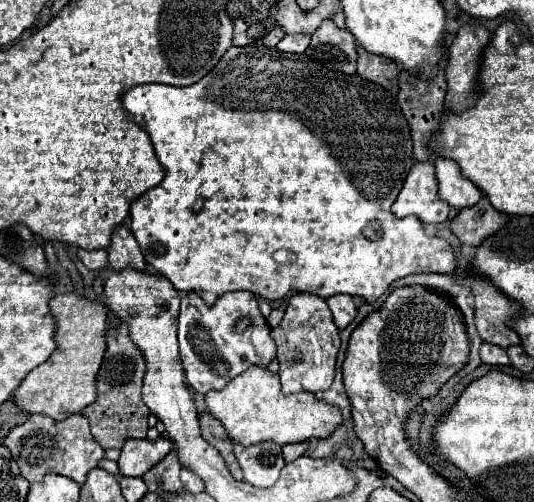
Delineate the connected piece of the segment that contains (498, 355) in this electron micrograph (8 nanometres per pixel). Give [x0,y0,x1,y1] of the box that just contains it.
[479,343,509,365]

